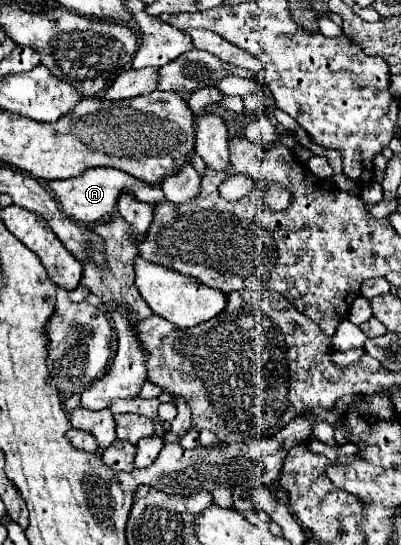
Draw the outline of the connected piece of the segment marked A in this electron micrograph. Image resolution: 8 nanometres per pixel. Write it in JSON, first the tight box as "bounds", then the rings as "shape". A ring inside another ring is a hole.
{"bounds":[49,168,165,224],"shape":[[[89,168],[85,170],[81,176],[77,178],[67,178],[67,180],[51,180],[49,182],[49,190],[53,192],[57,204],[59,204],[59,210],[79,222],[79,224],[89,224],[89,222],[97,222],[101,220],[103,216],[111,214],[115,210],[115,204],[121,196],[121,190],[123,188],[131,188],[135,192],[135,196],[139,196],[139,200],[147,200],[147,202],[153,202],[153,204],[159,204],[165,200],[163,196],[163,190],[161,188],[151,188],[147,184],[143,184],[141,180],[135,180],[131,178],[129,174],[125,172],[119,172],[117,168]]]}

